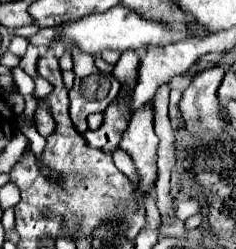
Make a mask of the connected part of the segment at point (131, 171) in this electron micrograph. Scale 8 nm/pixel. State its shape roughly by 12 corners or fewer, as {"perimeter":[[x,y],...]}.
{"perimeter":[[120,148],[112,153],[115,166],[137,185],[137,169]]}

